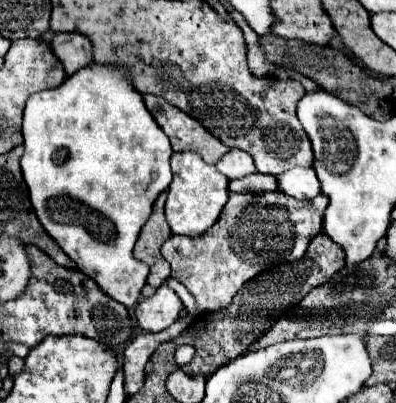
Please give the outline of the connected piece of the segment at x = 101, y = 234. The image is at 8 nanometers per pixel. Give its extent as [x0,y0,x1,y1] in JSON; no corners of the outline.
[21,62,173,308]

